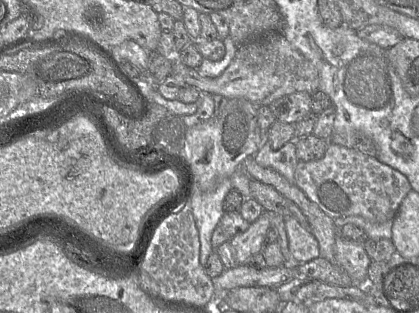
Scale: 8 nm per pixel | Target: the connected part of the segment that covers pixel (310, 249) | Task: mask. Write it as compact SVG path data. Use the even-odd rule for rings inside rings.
M283 216L288 238L288 248L293 263L305 263L318 258L318 241L314 235L306 230L296 218Z

